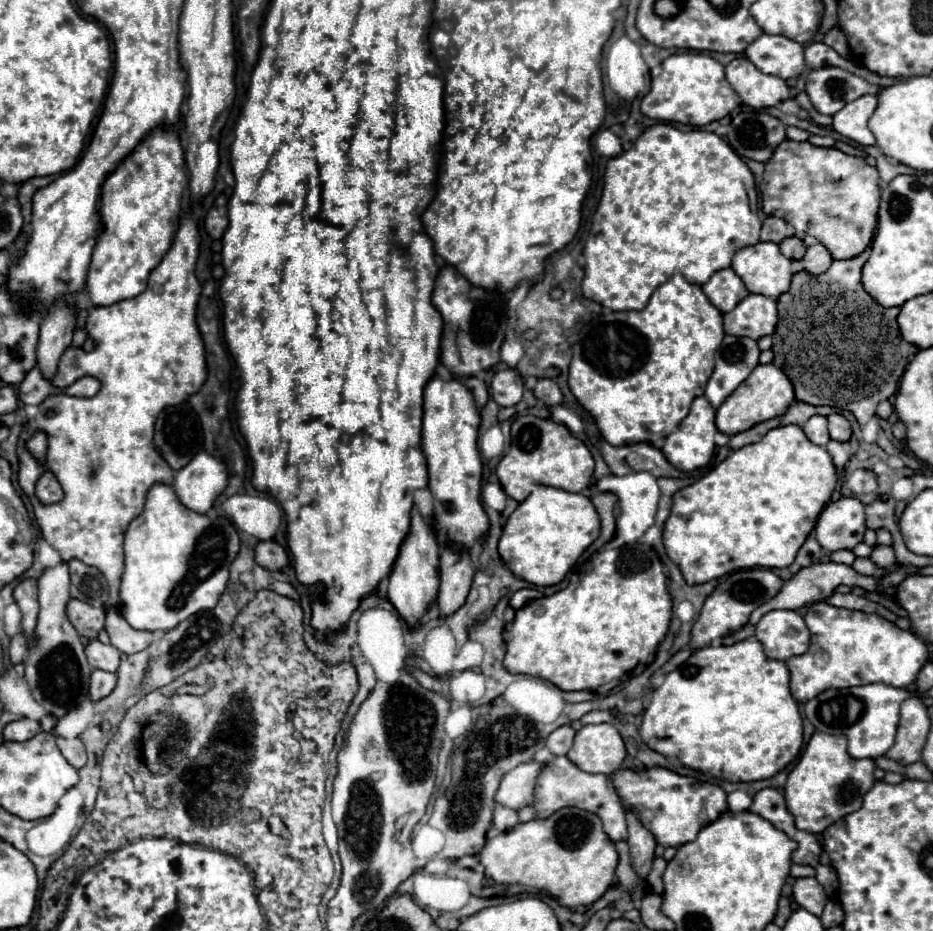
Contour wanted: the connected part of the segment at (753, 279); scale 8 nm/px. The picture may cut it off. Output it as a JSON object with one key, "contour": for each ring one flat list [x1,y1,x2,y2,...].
{"contour":[[758,242,734,254,732,270,744,280,748,292,776,300,790,288,792,276,801,267,799,260,786,258,778,244]]}

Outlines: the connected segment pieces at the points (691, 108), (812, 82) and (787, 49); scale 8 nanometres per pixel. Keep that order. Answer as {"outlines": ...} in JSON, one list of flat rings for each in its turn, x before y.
{"outlines":[[[684,52,672,54,662,62,662,74,652,78,652,88,642,98,640,110,654,120,704,126,728,116,738,104,740,98,728,84,720,62,716,62,709,52]],[[816,68,806,76,806,94,820,114,834,116,848,102,876,92,866,80,842,68]],[[762,34,746,48,746,58,764,74,780,76,784,80,798,78,806,64,804,64,804,46,774,34]]]}

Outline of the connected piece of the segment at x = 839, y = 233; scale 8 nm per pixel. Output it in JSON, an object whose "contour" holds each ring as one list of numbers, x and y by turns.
{"contour":[[784,140,772,158,766,162,764,184,762,190,762,208,768,216,776,216,786,220,796,228,796,232,806,232,820,240,828,252,836,260,846,260,864,252,864,248,872,242,876,222,878,222,878,202,880,202,880,186,878,186,878,170,868,166,864,158,848,156,838,148,818,148,810,142,792,142]]}

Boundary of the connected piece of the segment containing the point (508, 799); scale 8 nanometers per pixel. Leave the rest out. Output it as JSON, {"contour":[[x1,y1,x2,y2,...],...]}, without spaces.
{"contour":[[524,762,510,770,496,792,496,802,520,810,532,804,532,792,536,786,536,776,540,776,546,762]]}

